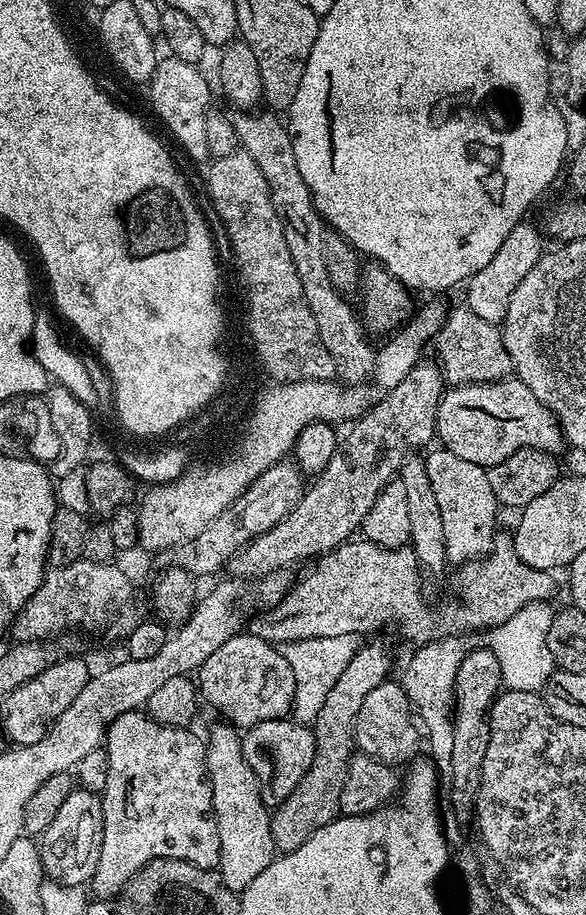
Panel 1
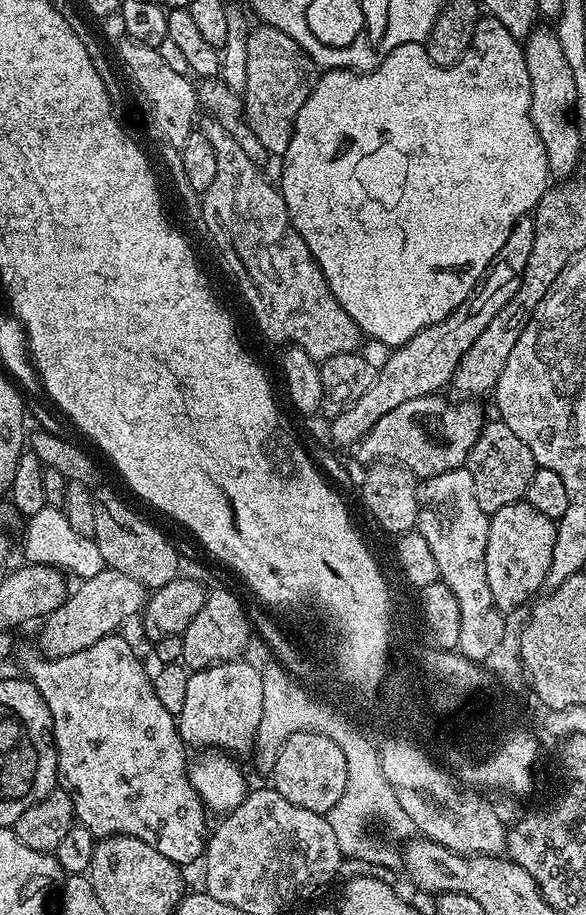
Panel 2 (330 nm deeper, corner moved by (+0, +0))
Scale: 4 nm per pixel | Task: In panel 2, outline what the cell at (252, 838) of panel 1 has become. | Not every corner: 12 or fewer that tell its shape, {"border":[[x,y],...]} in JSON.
{"border":[[244,658],[195,669],[178,718],[185,745],[253,743],[262,671]]}

